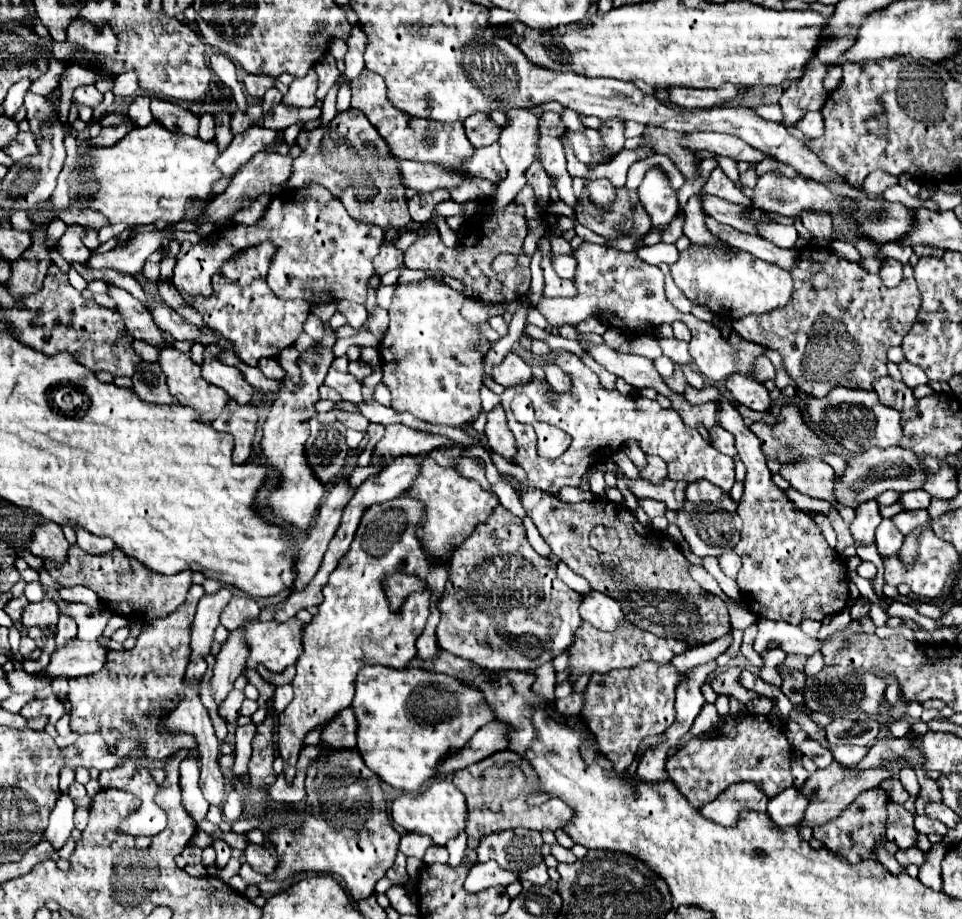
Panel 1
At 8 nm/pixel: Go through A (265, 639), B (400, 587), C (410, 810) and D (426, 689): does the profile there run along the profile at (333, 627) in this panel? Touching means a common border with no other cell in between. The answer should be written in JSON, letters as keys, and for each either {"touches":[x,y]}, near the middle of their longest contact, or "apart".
{"A":{"touches":[301,644]},"B":{"touches":[408,595]},"C":"apart","D":{"touches":[368,665]}}

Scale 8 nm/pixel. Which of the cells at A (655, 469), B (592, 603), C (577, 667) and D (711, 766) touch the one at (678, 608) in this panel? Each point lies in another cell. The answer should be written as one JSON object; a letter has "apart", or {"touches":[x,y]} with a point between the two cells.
{"A":"apart","B":{"touches":[611,598]},"C":{"touches":[654,633]},"D":"apart"}

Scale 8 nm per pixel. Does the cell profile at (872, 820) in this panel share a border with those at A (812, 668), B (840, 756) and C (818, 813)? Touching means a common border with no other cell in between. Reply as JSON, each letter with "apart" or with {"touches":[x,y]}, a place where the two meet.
{"A":"apart","B":"apart","C":{"touches":[847,807]}}

